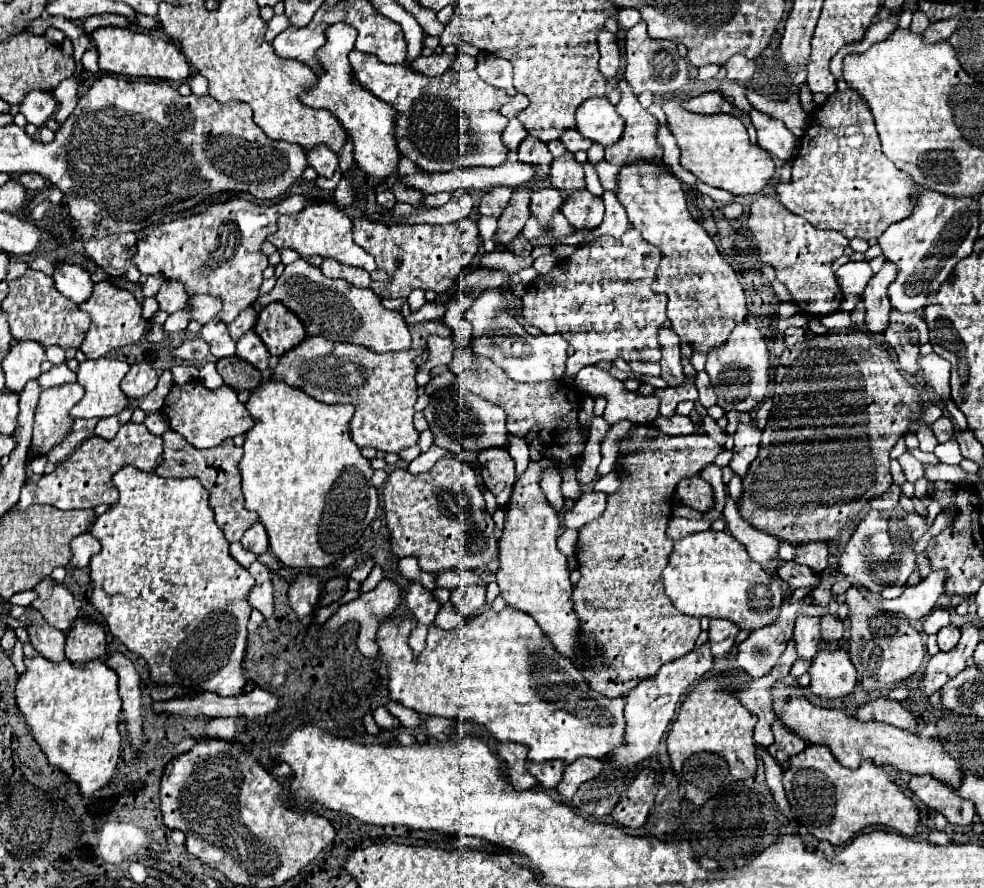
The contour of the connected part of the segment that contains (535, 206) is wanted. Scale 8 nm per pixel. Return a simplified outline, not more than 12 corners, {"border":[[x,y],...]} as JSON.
{"border":[[539,187],[531,213],[549,229],[551,213],[561,209],[561,191]]}

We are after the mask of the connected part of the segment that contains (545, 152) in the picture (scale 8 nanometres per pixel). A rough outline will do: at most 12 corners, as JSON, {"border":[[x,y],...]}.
{"border":[[531,135],[519,145],[517,159],[537,163],[541,171],[535,183],[549,175],[553,155],[545,143],[537,143]]}

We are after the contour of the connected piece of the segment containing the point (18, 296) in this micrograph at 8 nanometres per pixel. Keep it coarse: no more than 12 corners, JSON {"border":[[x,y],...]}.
{"border":[[49,275],[9,281],[3,309],[15,339],[79,347],[85,315]]}

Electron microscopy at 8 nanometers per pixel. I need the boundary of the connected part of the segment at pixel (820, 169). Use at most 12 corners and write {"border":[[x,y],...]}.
{"border":[[837,81],[809,115],[781,203],[817,229],[877,239],[913,179]]}

